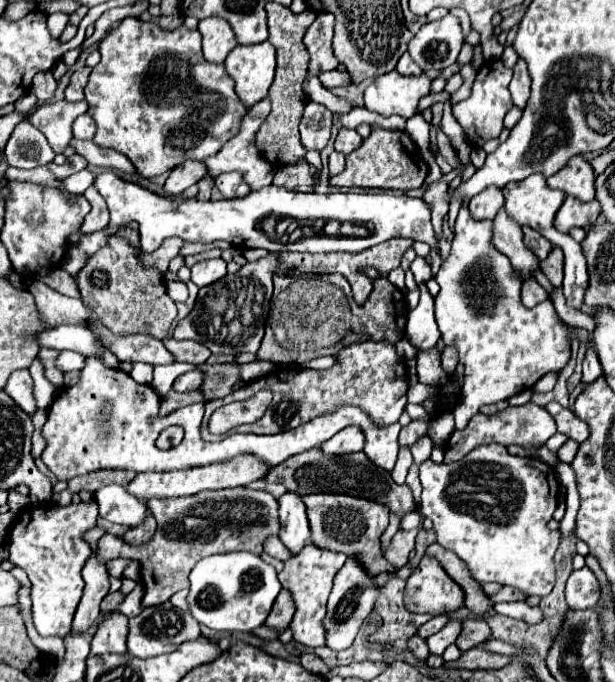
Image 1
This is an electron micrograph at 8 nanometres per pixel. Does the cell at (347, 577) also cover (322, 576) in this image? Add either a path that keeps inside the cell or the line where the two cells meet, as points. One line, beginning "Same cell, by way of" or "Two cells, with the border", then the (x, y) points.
Two cells, with the border (325, 646), (326, 631), (323, 628), (323, 618), (326, 616), (328, 597), (333, 587), (333, 580), (339, 568), (346, 564), (347, 558)

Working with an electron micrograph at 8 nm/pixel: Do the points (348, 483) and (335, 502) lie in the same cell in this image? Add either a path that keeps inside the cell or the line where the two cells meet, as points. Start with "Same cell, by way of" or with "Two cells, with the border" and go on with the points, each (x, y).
Two cells, with the border (301, 496), (314, 493), (345, 493), (346, 495), (376, 501), (376, 503), (383, 503), (391, 509), (391, 512)

